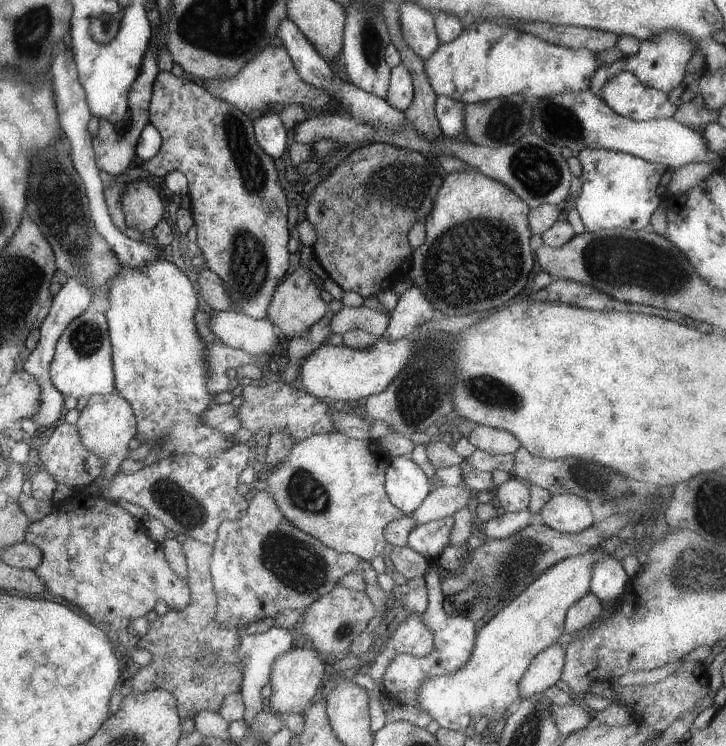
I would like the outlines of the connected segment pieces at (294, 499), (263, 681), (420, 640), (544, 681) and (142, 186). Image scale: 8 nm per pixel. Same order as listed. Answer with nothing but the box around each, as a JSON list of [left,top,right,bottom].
[[260,432,404,562],[237,624,292,726],[364,616,433,694],[517,642,564,701],[121,180,164,233]]

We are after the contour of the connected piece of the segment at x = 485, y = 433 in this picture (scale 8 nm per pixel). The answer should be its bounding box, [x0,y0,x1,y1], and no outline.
[468,425,522,455]

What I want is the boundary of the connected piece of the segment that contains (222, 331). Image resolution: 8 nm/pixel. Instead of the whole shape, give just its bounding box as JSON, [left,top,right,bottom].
[209,310,281,356]

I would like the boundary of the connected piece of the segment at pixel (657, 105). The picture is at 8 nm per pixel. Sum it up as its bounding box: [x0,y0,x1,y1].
[601,71,677,121]

